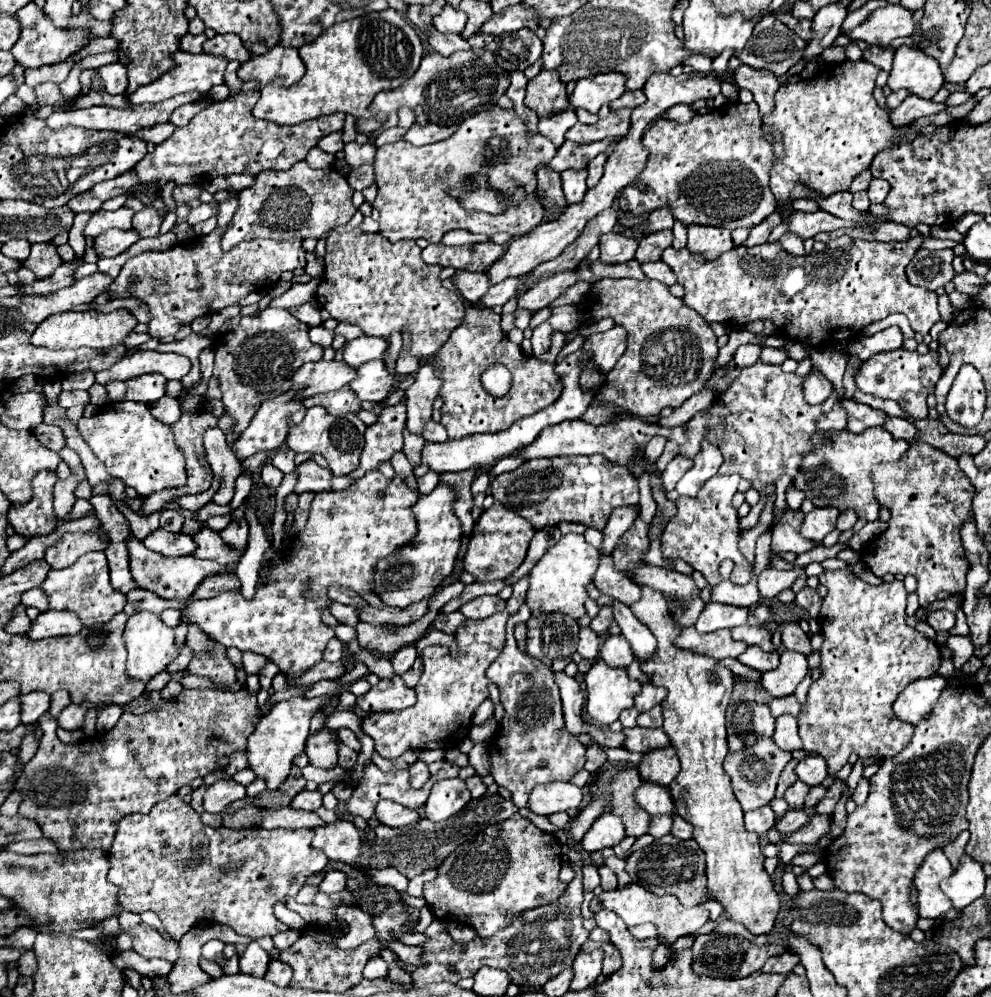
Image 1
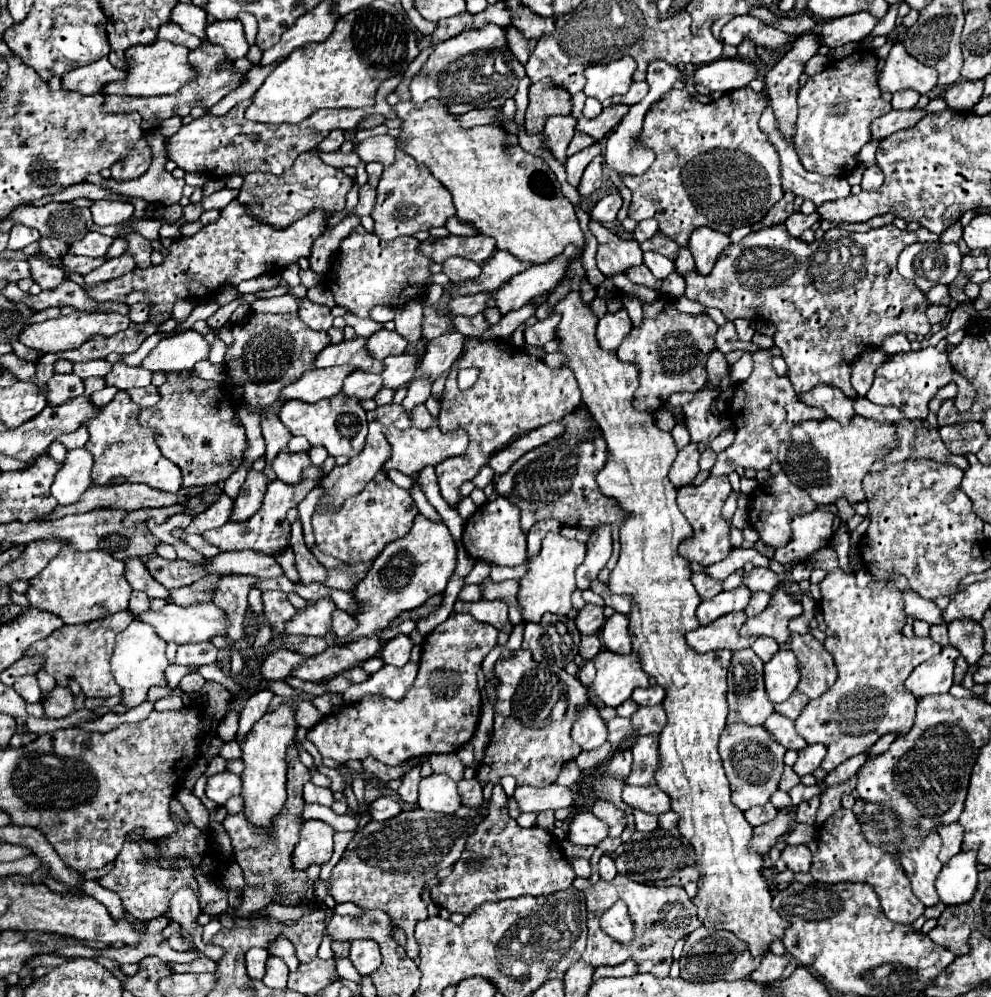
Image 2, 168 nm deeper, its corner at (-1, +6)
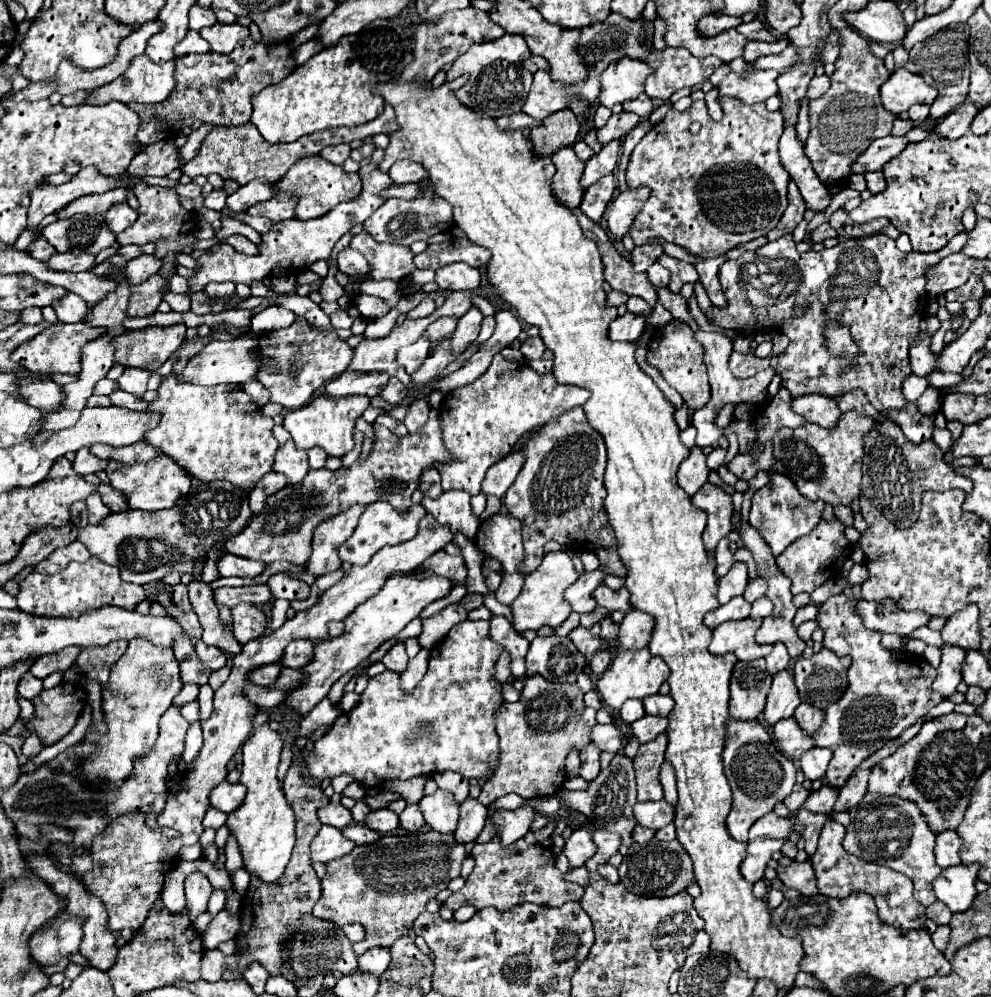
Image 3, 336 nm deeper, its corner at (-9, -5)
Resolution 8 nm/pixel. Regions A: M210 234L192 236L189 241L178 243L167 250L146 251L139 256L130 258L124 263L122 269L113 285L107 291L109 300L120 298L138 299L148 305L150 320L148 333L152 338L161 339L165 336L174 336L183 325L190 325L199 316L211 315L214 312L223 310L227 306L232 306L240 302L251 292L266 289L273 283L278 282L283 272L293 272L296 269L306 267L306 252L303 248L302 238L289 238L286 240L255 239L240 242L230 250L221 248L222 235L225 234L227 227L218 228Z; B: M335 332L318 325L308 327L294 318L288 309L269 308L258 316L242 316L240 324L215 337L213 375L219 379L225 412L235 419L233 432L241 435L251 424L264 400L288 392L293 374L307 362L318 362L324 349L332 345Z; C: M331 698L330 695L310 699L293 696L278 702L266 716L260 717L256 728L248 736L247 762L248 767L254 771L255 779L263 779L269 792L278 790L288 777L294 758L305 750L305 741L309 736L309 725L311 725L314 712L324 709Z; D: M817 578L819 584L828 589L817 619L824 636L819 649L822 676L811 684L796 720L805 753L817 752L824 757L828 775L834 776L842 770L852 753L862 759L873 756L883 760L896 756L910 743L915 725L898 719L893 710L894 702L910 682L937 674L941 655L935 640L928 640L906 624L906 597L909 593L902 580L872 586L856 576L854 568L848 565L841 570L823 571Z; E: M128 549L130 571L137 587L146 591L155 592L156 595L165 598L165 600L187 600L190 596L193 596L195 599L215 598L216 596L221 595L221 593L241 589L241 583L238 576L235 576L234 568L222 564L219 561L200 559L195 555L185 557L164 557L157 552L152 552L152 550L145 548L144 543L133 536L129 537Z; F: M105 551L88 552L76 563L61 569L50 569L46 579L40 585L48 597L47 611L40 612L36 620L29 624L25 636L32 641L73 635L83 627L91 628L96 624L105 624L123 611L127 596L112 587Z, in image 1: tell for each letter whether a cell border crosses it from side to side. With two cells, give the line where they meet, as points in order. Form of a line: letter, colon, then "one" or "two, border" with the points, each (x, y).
A: one
B: two, border (309, 327), (309, 339), (325, 348)
C: one
D: one
E: two, border (233, 572), (210, 575), (193, 591), (193, 595)
F: two, border (47, 610), (72, 611), (77, 616), (82, 627)

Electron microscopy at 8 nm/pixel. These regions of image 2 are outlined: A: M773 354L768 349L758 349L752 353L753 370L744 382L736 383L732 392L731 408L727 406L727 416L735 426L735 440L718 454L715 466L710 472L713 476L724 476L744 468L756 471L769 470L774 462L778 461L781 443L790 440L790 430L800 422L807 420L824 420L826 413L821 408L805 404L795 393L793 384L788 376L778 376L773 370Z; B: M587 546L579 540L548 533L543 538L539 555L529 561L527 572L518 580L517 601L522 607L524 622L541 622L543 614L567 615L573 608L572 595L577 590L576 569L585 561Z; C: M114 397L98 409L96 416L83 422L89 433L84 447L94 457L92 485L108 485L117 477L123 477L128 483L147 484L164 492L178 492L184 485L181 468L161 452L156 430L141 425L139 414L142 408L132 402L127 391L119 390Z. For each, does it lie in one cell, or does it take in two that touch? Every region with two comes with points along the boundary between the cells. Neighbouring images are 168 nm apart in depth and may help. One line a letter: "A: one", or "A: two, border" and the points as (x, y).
A: one
B: one
C: one

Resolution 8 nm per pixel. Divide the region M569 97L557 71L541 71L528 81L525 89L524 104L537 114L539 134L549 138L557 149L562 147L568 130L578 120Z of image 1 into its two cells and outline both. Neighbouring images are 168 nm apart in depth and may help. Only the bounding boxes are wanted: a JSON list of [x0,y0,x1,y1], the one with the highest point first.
[[524,71,571,119],[539,108,578,149]]

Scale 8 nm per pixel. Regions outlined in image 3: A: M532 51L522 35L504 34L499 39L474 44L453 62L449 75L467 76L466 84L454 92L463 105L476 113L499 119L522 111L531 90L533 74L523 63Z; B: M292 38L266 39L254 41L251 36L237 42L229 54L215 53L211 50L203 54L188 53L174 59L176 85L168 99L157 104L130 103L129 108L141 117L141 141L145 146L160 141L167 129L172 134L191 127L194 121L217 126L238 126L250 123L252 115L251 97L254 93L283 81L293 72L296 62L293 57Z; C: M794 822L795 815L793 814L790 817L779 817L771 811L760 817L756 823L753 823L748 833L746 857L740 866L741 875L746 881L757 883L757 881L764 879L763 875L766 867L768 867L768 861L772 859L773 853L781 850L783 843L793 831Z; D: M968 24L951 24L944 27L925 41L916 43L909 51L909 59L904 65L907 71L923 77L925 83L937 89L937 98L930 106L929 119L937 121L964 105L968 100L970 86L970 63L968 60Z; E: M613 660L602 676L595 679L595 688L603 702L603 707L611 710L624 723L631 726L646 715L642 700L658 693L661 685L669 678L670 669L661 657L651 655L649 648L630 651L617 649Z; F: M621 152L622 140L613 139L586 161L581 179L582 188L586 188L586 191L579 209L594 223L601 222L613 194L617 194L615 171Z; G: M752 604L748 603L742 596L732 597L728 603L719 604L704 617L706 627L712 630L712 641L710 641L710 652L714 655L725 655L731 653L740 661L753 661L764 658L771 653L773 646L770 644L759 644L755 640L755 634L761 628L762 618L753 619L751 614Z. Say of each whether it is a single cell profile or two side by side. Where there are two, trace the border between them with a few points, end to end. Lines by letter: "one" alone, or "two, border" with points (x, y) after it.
A: one
B: one
C: two, border (748, 840), (757, 837), (773, 837), (784, 840)
D: one
E: two, border (641, 700), (628, 699), (616, 714)
F: two, border (614, 174), (605, 174), (586, 188)
G: two, border (749, 616), (721, 622), (712, 630)

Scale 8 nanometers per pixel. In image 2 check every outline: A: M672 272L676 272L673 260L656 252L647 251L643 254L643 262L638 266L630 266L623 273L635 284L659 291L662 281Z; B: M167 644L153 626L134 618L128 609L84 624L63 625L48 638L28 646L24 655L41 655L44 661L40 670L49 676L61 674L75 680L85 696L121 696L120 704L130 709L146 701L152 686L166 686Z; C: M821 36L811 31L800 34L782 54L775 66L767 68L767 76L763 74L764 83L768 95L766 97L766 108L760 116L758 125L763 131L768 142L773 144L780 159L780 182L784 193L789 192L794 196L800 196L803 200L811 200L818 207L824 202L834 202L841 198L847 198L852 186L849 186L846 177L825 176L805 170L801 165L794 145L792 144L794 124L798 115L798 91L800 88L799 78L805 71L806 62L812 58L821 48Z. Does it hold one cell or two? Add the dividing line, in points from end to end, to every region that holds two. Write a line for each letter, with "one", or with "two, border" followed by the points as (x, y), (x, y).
A: two, border (642, 262), (655, 277), (662, 280)
B: two, border (134, 619), (115, 637), (110, 658), (110, 670), (113, 680), (121, 688), (120, 695)
C: two, border (767, 95), (780, 132), (791, 142)

